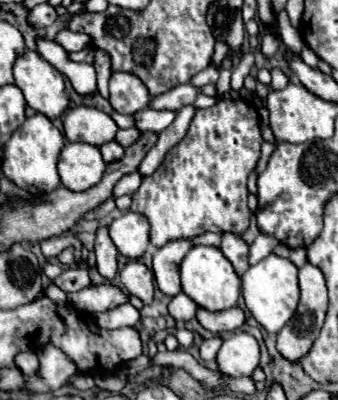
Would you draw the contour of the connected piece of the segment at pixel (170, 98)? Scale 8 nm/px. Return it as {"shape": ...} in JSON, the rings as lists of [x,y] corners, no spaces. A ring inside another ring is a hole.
{"shape":[[[188,83],[176,85],[170,91],[166,91],[166,93],[158,95],[158,97],[150,99],[148,107],[156,109],[156,111],[160,111],[160,109],[174,109],[174,111],[178,111],[184,105],[192,105],[194,99],[196,99],[196,93],[204,93],[204,95],[212,97],[216,93],[216,87],[212,83],[206,85],[206,87],[200,87],[200,89],[196,89],[194,85],[188,85]]]}

